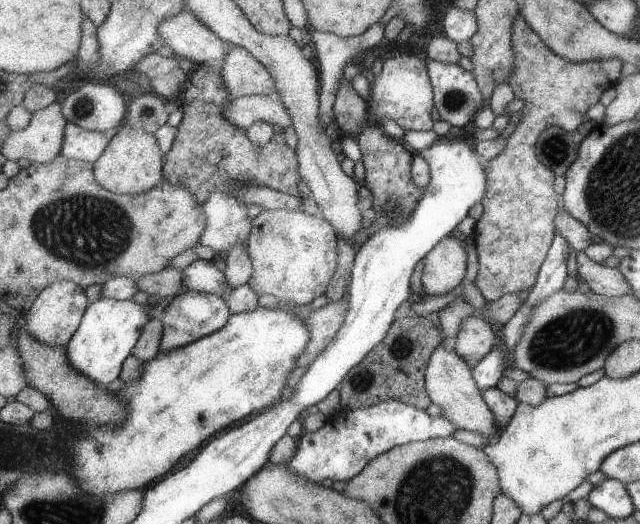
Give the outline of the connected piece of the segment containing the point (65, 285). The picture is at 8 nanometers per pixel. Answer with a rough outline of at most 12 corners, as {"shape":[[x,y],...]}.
{"shape":[[66,280],[39,294],[24,314],[40,343],[66,347],[91,302]]}

